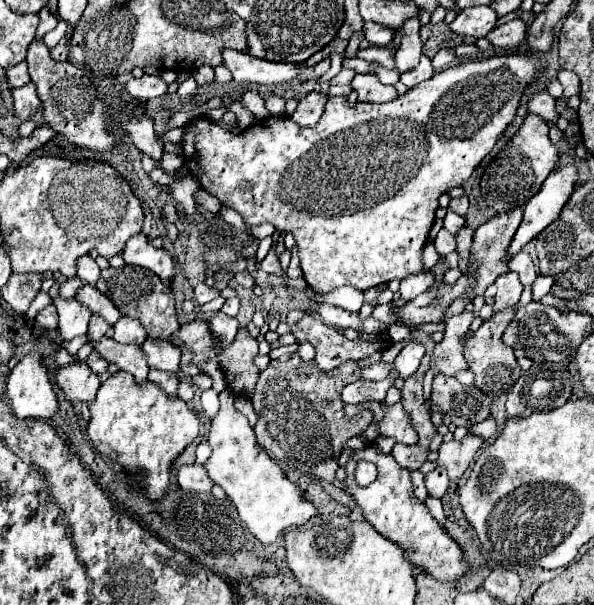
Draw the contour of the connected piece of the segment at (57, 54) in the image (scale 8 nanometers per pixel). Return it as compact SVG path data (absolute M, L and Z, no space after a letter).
M62 38L60 42L51 50L51 56L56 62L64 62L67 60L69 54L68 41Z

